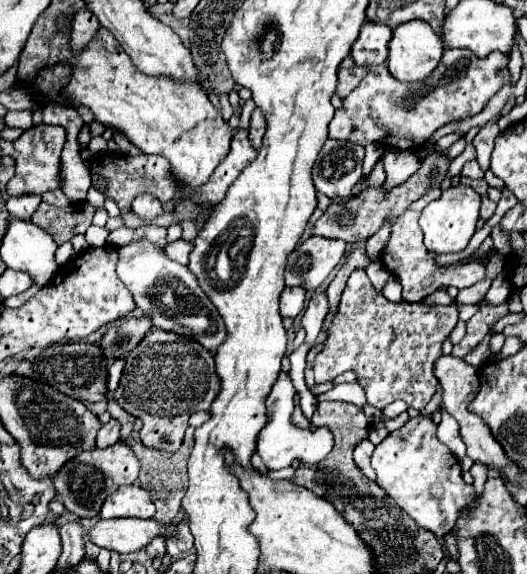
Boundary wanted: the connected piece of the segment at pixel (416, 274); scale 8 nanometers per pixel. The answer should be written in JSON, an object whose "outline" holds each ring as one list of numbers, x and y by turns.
{"outline":[[434,187,430,189,422,199,414,201,400,217,398,221,394,223,392,227,392,235,390,235,390,241,386,245,386,249,382,251,380,259,384,263,384,267,394,275,398,277,398,281,402,283,404,291,404,299,406,301,420,301,424,295,440,289,440,287,458,287,458,289,464,289,464,287,470,287,478,281,482,281,486,277,486,265,484,263,452,263,452,265,446,265,446,267,438,267,432,259,432,255,424,249,423,233,420,227,418,227,418,219,420,219,420,213,422,209,434,201,436,197,440,195,440,189]]}

